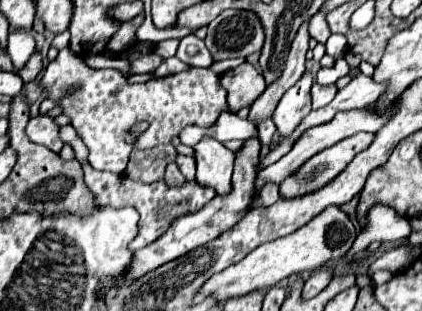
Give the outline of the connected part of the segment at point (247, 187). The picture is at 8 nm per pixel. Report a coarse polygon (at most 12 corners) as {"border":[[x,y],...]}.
{"border":[[244,140],[234,190],[178,218],[162,238],[134,252],[144,276],[210,242],[246,214],[260,142]]}

